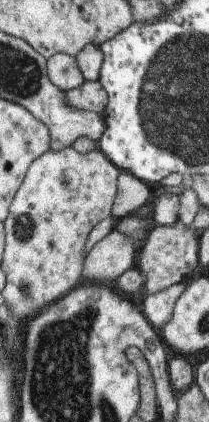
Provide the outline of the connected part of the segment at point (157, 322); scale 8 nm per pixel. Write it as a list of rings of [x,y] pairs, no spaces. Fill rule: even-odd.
[[[185,283],[175,284],[154,294],[149,294],[142,301],[141,310],[148,322],[155,329],[162,330],[171,321],[177,298],[183,293]]]

